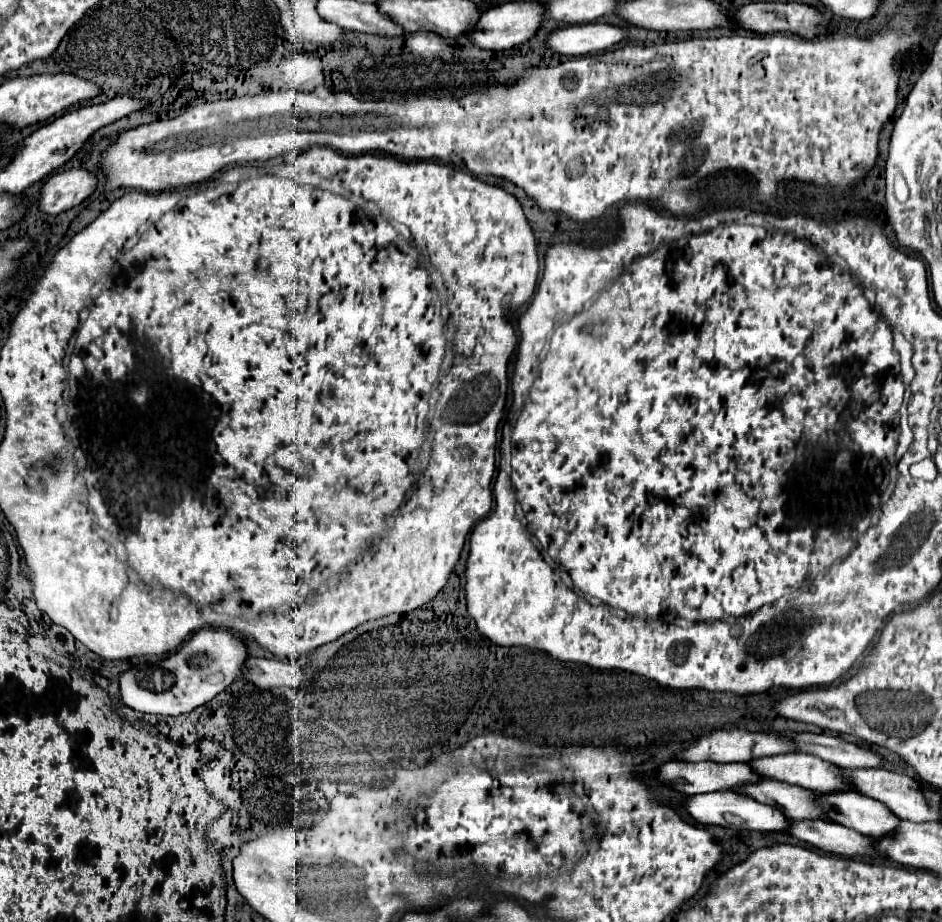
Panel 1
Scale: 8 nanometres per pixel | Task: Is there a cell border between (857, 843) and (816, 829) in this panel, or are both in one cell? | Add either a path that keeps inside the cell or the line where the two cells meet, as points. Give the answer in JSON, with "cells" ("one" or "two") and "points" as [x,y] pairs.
{"cells":"one","points":[[837,839]]}

